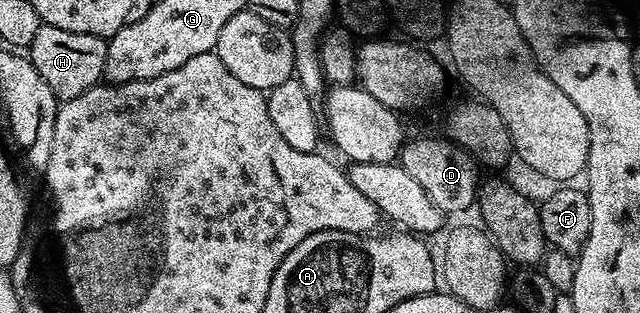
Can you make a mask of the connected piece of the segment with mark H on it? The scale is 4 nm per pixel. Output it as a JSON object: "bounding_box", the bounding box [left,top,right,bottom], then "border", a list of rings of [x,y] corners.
{"bounding_box":[26,24,107,102],"border":[[[41,24],[38,36],[34,36],[26,54],[32,59],[38,76],[42,76],[46,84],[50,84],[50,92],[54,92],[56,99],[60,102],[69,102],[74,100],[74,96],[82,96],[82,92],[86,92],[104,78],[107,51],[107,41],[98,36],[82,32],[66,32],[66,28]]]}

